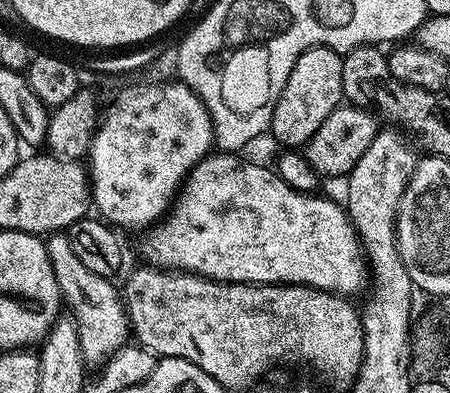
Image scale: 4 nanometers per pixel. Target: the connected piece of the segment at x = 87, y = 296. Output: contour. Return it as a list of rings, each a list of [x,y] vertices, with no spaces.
[[[60,259],[56,263],[54,273],[58,277],[68,275],[66,287],[72,290],[72,311],[78,329],[80,338],[80,351],[84,354],[85,360],[89,364],[100,363],[112,358],[121,347],[129,342],[130,324],[128,322],[128,309],[122,298],[121,292],[112,284],[111,278],[95,275],[93,271],[88,270],[80,259]]]

